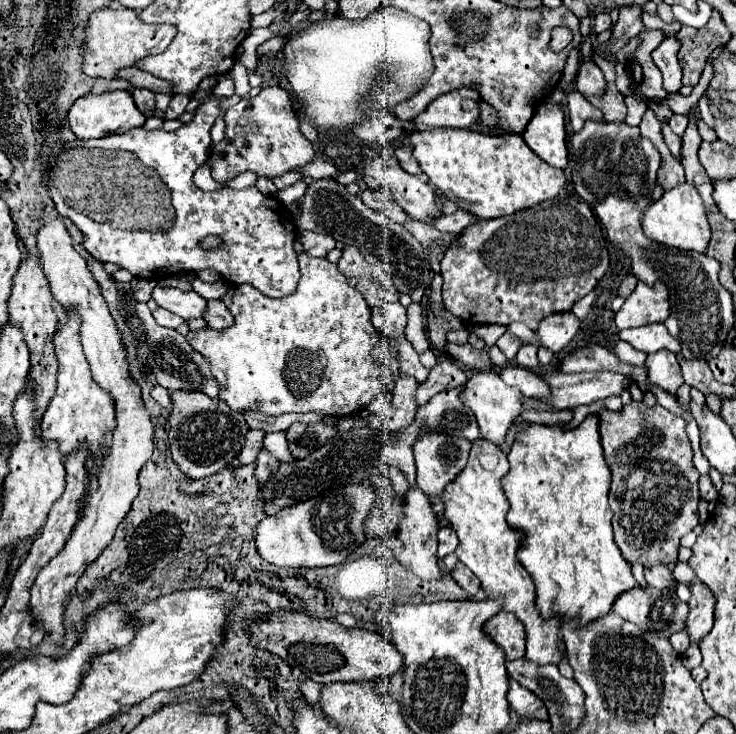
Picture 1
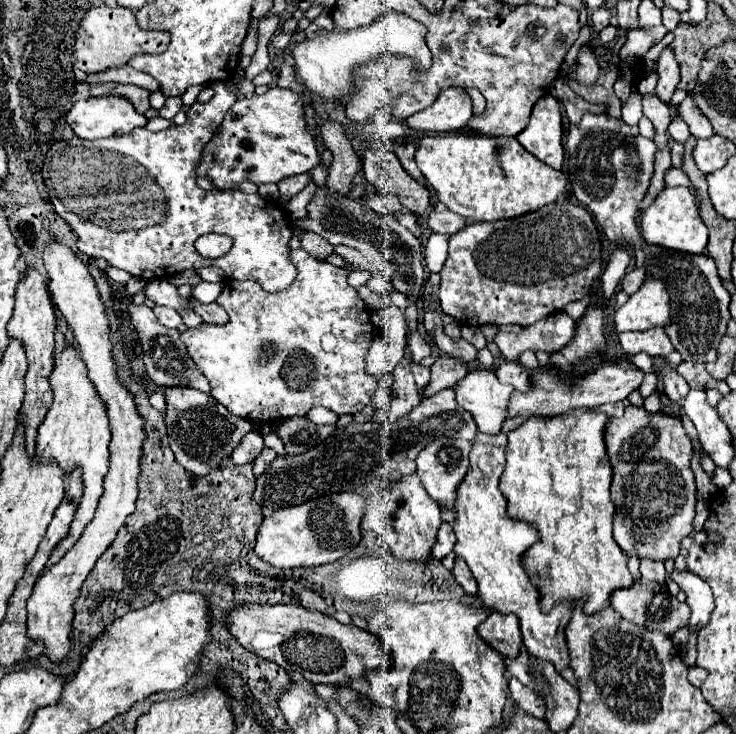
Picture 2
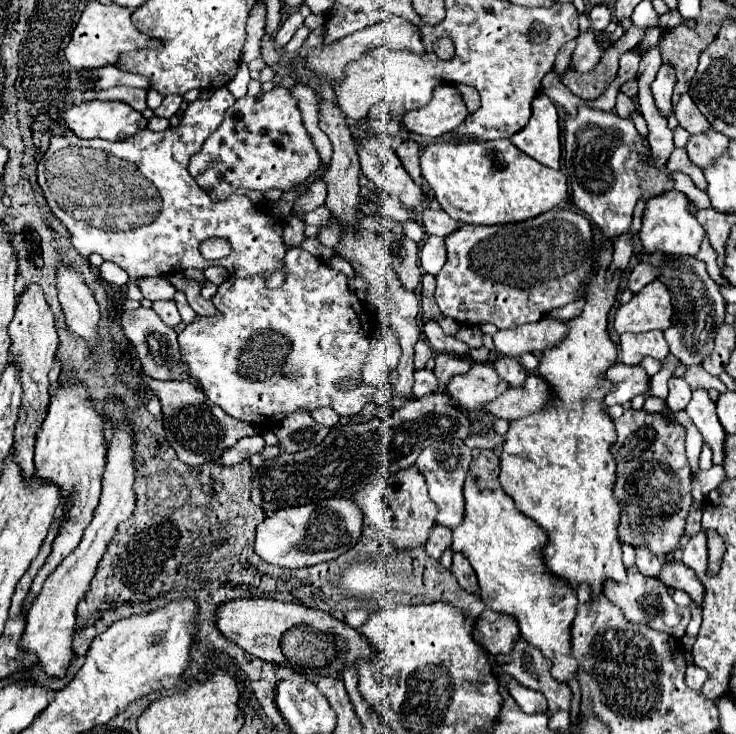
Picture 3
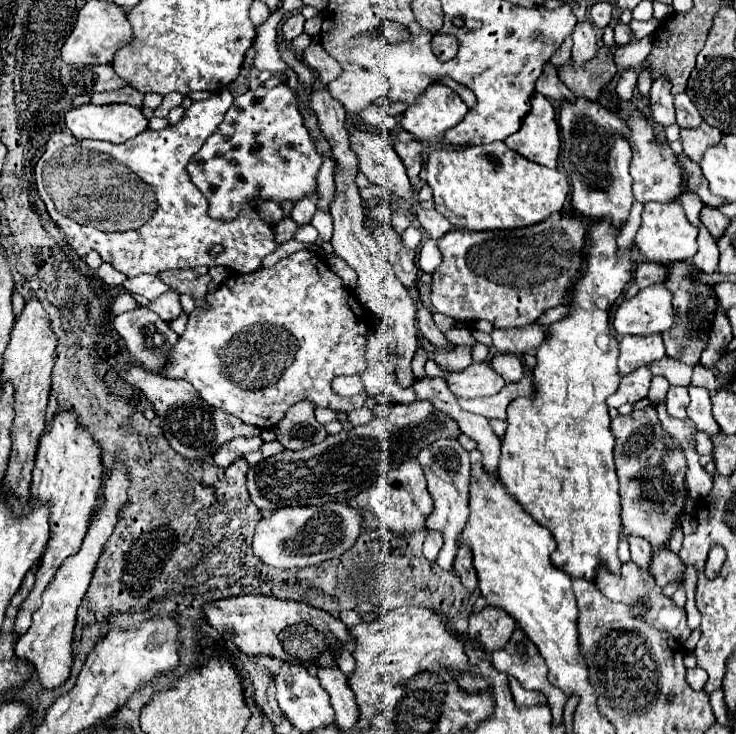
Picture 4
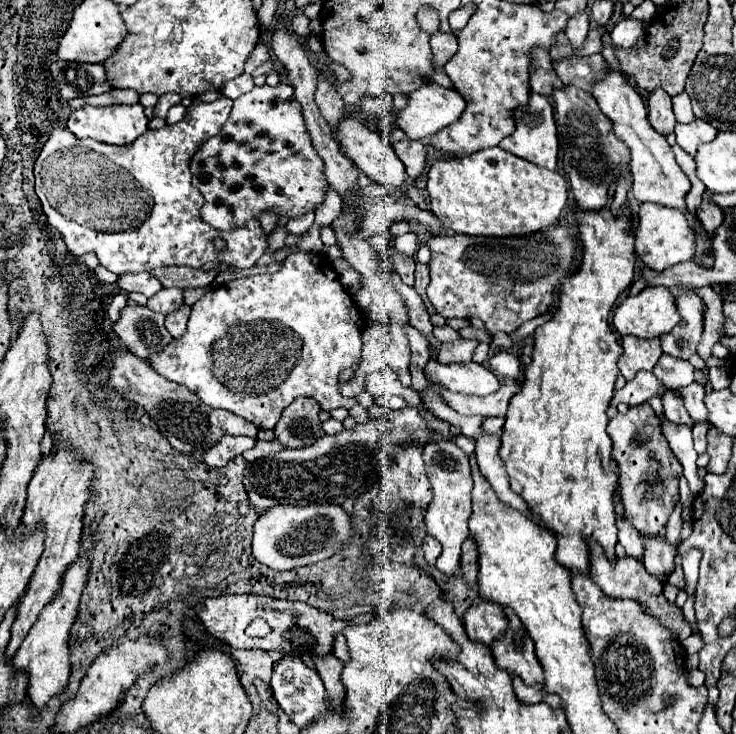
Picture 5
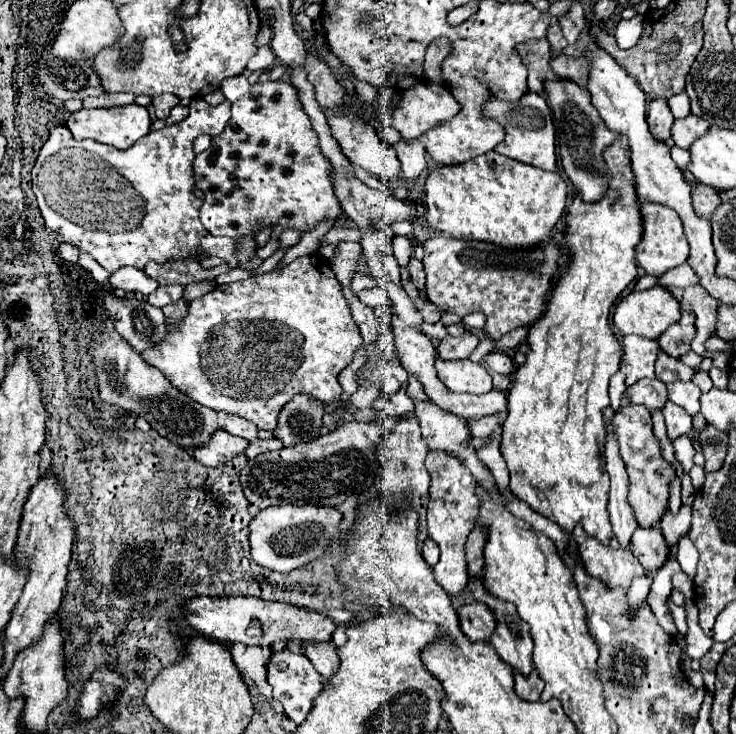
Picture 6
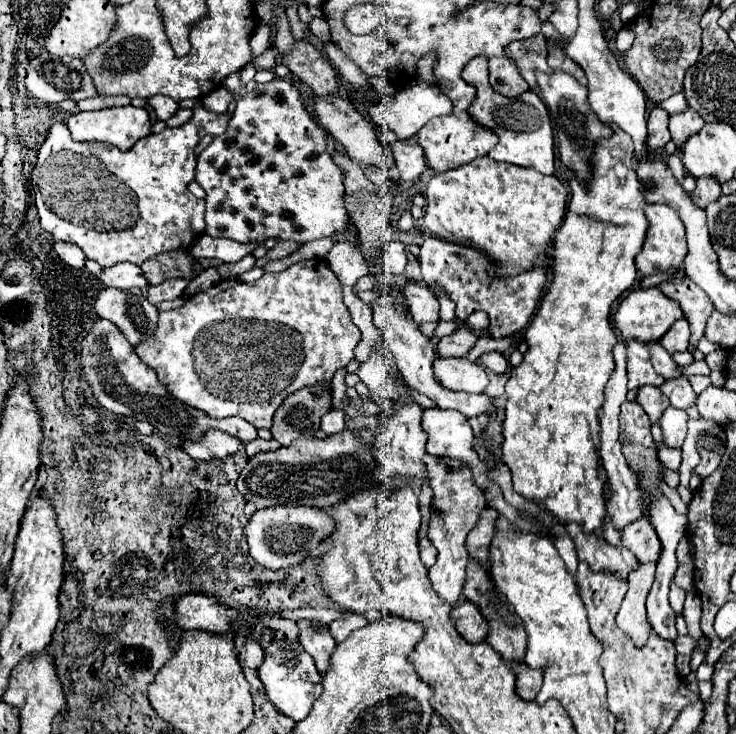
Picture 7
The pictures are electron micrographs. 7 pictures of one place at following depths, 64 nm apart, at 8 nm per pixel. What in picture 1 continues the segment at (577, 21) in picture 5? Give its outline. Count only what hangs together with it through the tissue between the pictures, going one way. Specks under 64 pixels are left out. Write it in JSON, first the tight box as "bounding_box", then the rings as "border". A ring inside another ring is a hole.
{"bounding_box":[576,58,606,96],"border":[[[582,58],[580,70],[576,74],[576,90],[580,90],[584,96],[600,96],[604,86],[606,80],[602,70],[590,58]]]}

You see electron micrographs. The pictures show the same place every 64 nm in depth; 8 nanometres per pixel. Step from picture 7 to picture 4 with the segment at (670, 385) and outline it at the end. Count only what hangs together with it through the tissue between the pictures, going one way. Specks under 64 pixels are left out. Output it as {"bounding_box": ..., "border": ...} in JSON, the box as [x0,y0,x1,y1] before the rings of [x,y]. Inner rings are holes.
{"bounding_box":[688,386,720,436],"border":[[[688,386],[688,394],[690,394],[688,418],[696,424],[698,430],[708,432],[708,436],[714,436],[714,432],[718,432],[720,428],[712,420],[712,402],[710,402],[708,390],[706,388],[696,388],[696,386]]]}

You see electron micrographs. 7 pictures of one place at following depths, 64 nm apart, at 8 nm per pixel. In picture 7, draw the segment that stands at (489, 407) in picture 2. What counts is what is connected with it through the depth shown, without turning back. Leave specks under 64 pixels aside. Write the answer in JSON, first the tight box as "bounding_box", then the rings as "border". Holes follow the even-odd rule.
{"bounding_box":[434,358,488,394],"border":[[[442,358],[434,360],[434,378],[448,390],[464,390],[482,394],[488,386],[488,374],[476,362],[466,358]]]}

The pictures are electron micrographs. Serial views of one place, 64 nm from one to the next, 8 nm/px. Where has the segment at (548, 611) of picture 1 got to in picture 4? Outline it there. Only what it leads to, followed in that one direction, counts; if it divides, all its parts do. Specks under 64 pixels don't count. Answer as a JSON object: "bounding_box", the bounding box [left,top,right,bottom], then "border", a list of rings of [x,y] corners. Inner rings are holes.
{"bounding_box":[500,216,632,580],"border":[[[608,216],[592,220],[588,228],[590,252],[588,264],[574,288],[570,290],[570,312],[546,326],[546,338],[538,346],[536,366],[532,368],[534,392],[524,398],[516,398],[508,406],[508,428],[502,440],[500,454],[500,480],[506,486],[508,494],[514,496],[520,506],[546,526],[554,540],[556,550],[552,552],[552,562],[556,568],[564,570],[572,578],[592,580],[596,570],[604,564],[610,572],[620,572],[620,560],[616,556],[620,540],[620,496],[618,496],[618,478],[614,472],[614,436],[610,432],[610,416],[606,398],[616,392],[620,384],[620,374],[616,368],[618,360],[618,340],[610,332],[608,310],[614,306],[626,284],[632,280],[632,256],[630,250],[618,252],[616,238],[620,228],[612,226]]]}

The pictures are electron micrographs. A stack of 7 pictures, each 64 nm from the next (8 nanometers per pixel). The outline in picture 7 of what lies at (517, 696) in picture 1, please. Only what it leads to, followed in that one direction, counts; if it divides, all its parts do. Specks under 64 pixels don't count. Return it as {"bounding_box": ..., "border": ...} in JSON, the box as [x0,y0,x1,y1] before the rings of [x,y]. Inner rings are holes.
{"bounding_box":[514,662,542,700],"border":[[[516,662],[514,670],[516,670],[516,678],[518,678],[516,680],[516,694],[520,698],[534,700],[542,688],[542,670],[540,668],[532,670],[522,662]]]}

